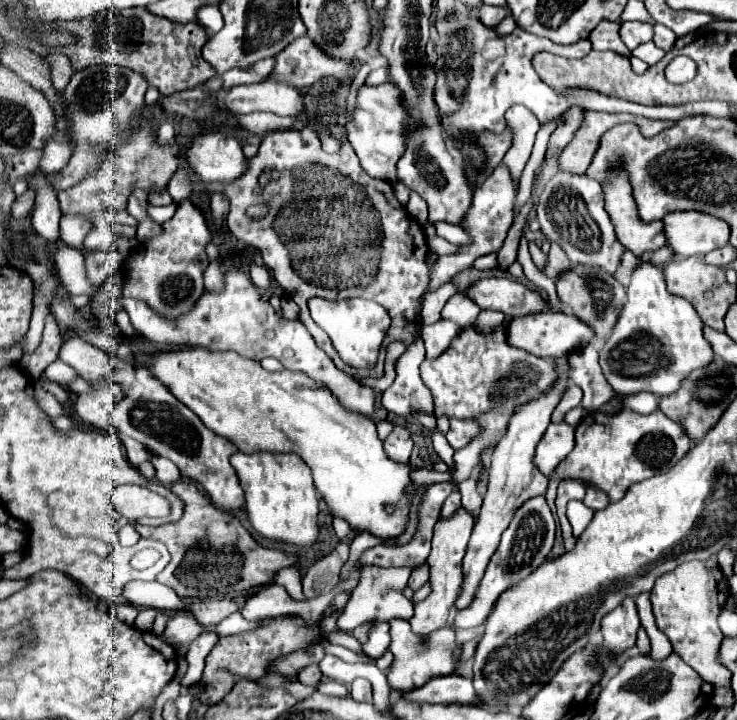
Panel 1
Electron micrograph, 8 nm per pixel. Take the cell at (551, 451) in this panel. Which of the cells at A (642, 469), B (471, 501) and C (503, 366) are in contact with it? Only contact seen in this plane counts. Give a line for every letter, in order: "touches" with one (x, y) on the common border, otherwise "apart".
A: touches (569, 451)
B: apart
C: apart

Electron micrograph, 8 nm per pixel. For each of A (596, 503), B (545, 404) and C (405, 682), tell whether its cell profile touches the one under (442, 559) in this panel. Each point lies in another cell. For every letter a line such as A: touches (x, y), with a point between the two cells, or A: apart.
A: apart
B: touches (462, 565)
C: touches (424, 635)

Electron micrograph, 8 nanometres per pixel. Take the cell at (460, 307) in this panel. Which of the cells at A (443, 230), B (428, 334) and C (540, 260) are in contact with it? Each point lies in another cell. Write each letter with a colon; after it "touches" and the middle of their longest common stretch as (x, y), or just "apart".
A: apart
B: touches (453, 321)
C: apart

